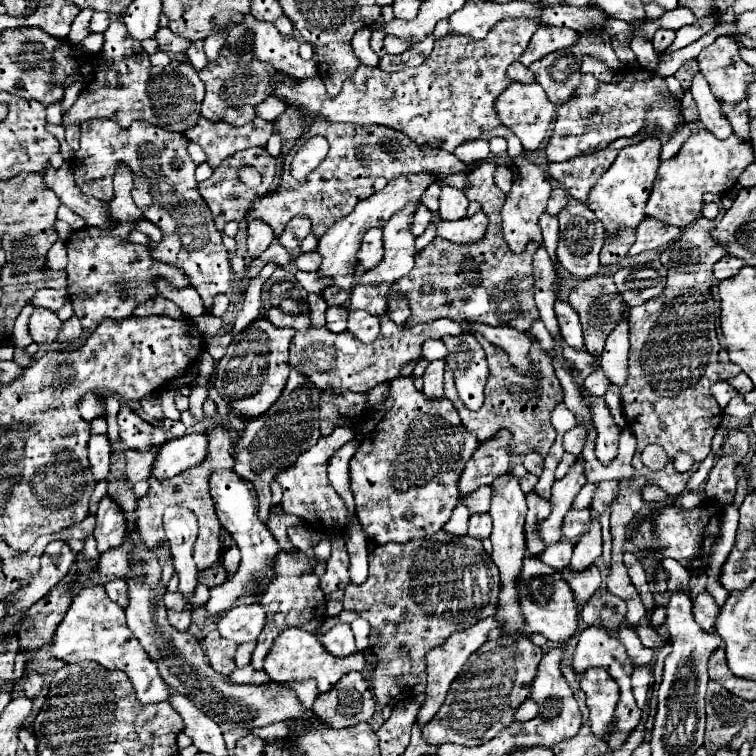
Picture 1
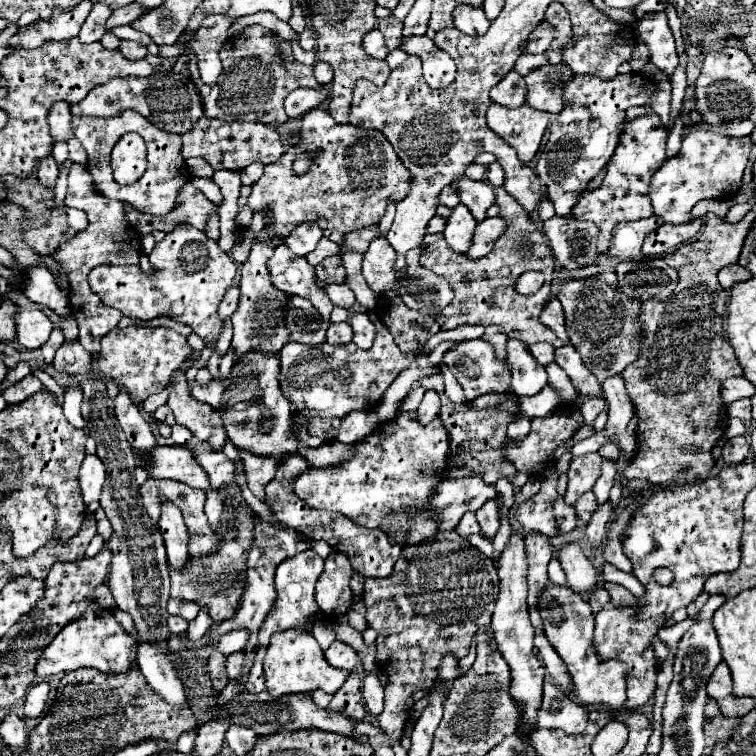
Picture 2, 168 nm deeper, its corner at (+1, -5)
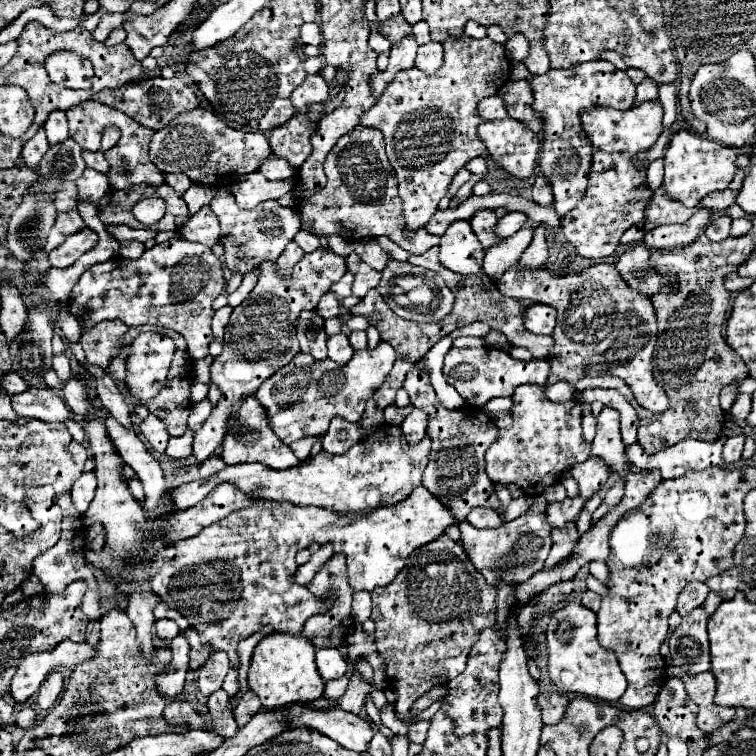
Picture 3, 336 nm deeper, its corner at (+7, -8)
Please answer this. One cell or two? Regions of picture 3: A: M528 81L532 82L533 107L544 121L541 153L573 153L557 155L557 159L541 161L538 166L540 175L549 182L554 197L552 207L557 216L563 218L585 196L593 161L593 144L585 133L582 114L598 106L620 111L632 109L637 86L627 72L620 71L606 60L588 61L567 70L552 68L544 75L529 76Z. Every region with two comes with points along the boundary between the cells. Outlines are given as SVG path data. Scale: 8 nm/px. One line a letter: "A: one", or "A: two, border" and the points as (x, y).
A: one

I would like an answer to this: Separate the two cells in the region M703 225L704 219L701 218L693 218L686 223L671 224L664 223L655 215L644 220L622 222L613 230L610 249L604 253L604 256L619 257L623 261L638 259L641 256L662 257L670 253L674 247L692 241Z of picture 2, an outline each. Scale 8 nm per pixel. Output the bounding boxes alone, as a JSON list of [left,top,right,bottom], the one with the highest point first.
[[604,215,664,261],[643,218,704,258]]

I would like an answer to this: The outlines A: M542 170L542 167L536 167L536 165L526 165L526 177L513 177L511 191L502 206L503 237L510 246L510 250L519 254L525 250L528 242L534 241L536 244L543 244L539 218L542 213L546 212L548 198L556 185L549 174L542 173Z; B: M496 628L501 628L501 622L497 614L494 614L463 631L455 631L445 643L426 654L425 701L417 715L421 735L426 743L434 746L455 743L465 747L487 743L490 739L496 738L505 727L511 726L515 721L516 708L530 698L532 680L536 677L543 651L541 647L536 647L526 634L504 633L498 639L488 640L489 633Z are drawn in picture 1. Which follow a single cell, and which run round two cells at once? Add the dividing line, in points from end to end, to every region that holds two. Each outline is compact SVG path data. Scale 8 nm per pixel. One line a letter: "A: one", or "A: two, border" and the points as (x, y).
A: one
B: two, border (487, 640), (467, 659), (462, 669), (451, 681), (436, 713), (421, 727)

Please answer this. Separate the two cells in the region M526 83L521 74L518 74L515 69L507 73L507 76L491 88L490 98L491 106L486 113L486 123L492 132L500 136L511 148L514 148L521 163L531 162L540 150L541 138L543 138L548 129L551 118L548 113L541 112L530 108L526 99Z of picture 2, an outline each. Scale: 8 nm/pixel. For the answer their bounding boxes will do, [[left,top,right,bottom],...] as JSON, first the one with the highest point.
[[490,69,526,109],[486,103,551,163]]

